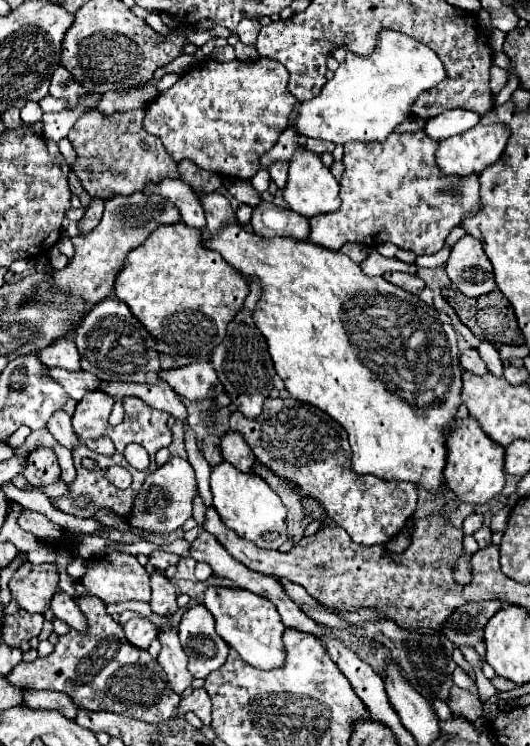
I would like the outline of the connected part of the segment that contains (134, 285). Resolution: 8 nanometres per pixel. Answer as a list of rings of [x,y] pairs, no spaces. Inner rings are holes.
[[[184,223],[162,225],[140,247],[132,249],[114,283],[114,295],[124,301],[130,311],[134,311],[134,317],[156,339],[158,353],[190,355],[198,359],[208,359],[212,349],[220,345],[226,335],[226,325],[242,309],[242,303],[250,291],[248,281],[240,277],[240,273],[234,271],[220,253],[202,247],[202,231]]]

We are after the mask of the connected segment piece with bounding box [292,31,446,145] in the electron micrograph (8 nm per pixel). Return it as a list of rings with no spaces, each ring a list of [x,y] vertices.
[[[382,31],[370,57],[348,53],[346,63],[338,67],[318,97],[300,103],[292,119],[298,135],[346,145],[348,141],[384,141],[396,125],[410,117],[410,107],[420,91],[426,91],[444,79],[444,67],[438,55],[424,43],[398,31]]]

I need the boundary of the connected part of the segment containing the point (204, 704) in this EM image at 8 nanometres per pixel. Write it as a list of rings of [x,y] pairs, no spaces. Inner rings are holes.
[[[196,689],[192,691],[192,695],[184,697],[176,709],[176,715],[186,715],[188,711],[194,711],[204,725],[210,725],[210,697],[204,689]]]

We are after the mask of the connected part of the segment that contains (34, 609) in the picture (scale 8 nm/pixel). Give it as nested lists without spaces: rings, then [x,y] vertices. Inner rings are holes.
[[[24,563],[12,575],[10,583],[12,599],[20,609],[28,613],[46,613],[50,609],[50,599],[58,587],[58,573],[54,565],[32,565]]]

